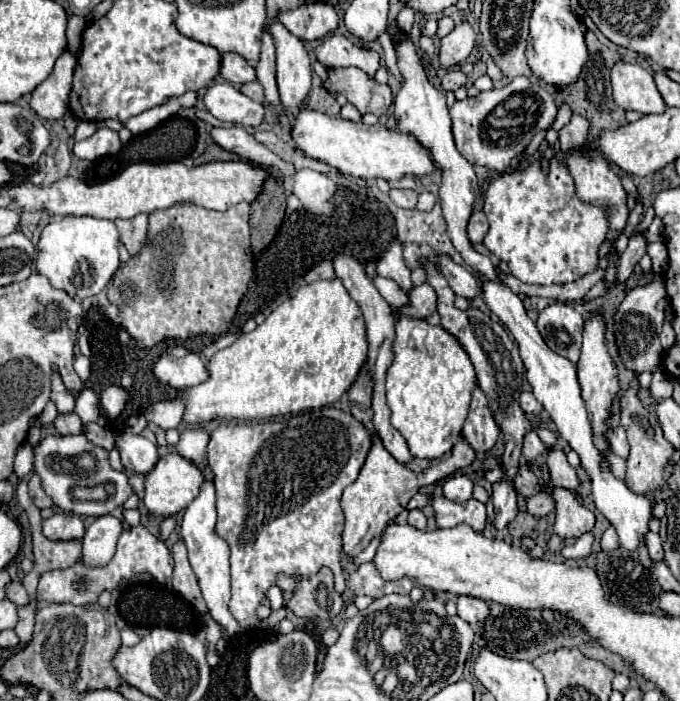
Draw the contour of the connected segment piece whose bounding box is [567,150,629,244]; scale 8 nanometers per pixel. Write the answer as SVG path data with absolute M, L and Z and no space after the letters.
M575 152L569 156L567 168L575 180L575 192L579 196L581 202L597 206L601 210L605 210L607 218L609 218L609 230L607 230L607 240L611 240L613 244L617 242L619 234L623 232L625 224L627 224L627 216L629 216L629 208L627 208L627 194L621 186L621 178L613 172L613 168L609 166L609 162L605 162L605 158L599 152Z

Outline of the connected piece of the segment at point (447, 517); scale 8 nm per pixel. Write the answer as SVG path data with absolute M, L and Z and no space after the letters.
M431 496L437 528L453 528L457 524L469 524L473 530L481 532L485 528L485 504L469 498L467 502L451 502L443 496Z

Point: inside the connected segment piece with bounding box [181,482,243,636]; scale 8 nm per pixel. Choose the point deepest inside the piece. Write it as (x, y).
(209, 555)

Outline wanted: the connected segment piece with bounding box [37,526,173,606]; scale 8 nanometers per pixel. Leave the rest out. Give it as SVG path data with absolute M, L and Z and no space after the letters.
M133 526L131 530L123 530L119 542L117 542L117 552L111 558L109 564L105 566L85 566L81 560L65 570L49 570L41 574L39 586L37 586L37 598L49 604L75 604L75 606L85 606L85 604L95 604L99 594L103 590L115 590L121 586L121 582L131 580L133 576L139 574L151 574L159 584L165 584L171 574L173 574L173 560L171 552L165 546L163 540L153 536L145 526Z

